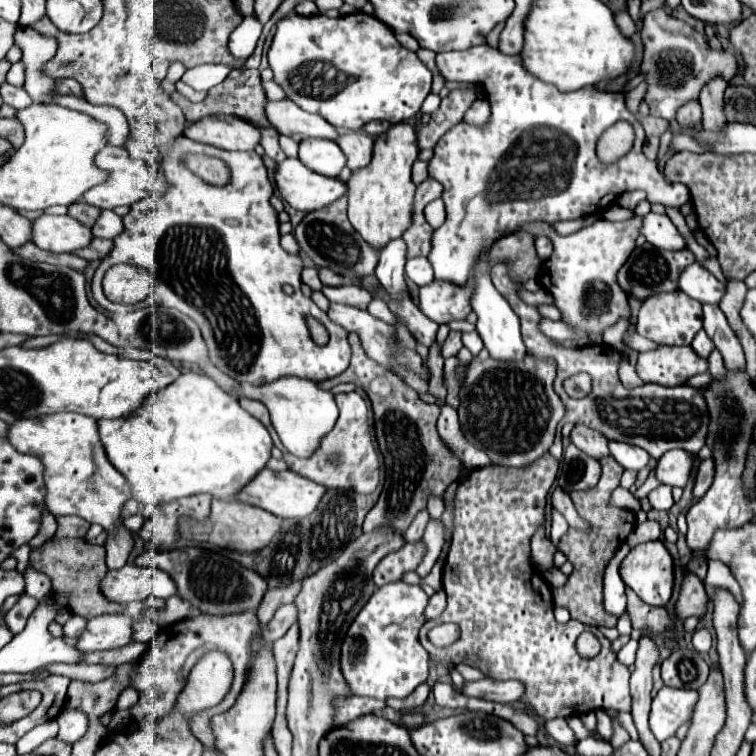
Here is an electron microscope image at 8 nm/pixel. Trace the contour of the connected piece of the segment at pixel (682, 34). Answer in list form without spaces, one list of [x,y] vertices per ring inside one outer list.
[[[652,9],[644,17],[642,27],[644,41],[644,59],[642,71],[648,73],[648,91],[646,101],[650,105],[650,115],[672,121],[676,109],[690,99],[698,99],[702,85],[714,77],[722,75],[726,81],[736,73],[736,57],[728,51],[712,51],[706,45],[706,39],[698,35],[688,23],[670,17],[664,9]]]

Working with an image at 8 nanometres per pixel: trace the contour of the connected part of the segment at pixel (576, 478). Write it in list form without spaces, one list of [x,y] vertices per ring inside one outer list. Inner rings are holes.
[[[568,445],[558,471],[558,487],[566,493],[572,491],[586,491],[592,489],[600,479],[600,463],[592,457],[586,457],[574,445]]]

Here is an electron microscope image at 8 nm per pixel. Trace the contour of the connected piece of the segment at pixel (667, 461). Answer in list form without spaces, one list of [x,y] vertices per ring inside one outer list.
[[[674,449],[658,459],[656,479],[664,485],[684,487],[688,483],[690,471],[692,471],[692,455],[682,449]]]

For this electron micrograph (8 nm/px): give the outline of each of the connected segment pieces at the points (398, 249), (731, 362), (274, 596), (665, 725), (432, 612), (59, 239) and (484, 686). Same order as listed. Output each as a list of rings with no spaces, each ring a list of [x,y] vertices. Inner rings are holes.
[[[402,239],[390,241],[380,251],[380,261],[376,267],[376,277],[384,291],[388,293],[392,303],[402,301],[406,293],[406,275],[404,275],[404,263],[406,263],[406,245]]]
[[[704,303],[704,331],[714,341],[714,345],[720,349],[720,353],[726,361],[724,363],[726,367],[730,367],[730,369],[746,367],[742,345],[718,305]]]
[[[294,583],[294,585],[288,585],[288,587],[282,587],[282,589],[272,589],[272,591],[266,591],[256,615],[258,615],[258,621],[260,621],[260,627],[266,627],[268,621],[274,617],[276,609],[280,605],[286,605],[286,603],[292,603],[294,597],[298,595],[300,591],[300,583]]]
[[[662,687],[652,699],[650,729],[658,741],[664,741],[676,733],[676,729],[690,719],[692,709],[698,701],[696,691]]]
[[[438,591],[430,597],[430,603],[426,607],[426,619],[434,619],[438,617],[446,607],[446,593],[444,591]]]
[[[40,215],[32,221],[32,243],[52,253],[74,253],[94,239],[92,229],[70,215]]]
[[[480,679],[480,681],[466,681],[464,695],[480,697],[488,701],[498,703],[518,703],[524,695],[524,685],[516,679],[508,681],[492,681],[492,679]]]

